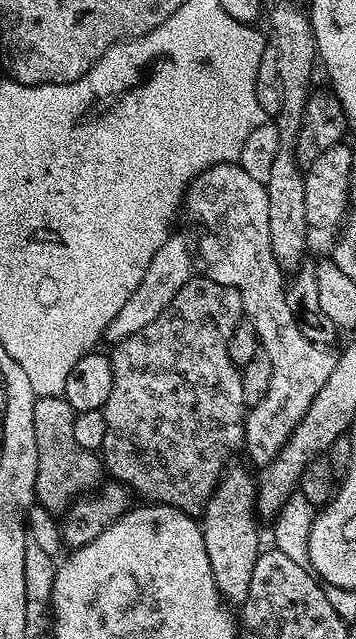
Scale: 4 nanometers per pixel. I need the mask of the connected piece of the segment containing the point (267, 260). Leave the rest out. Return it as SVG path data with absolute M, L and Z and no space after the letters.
M236 162L220 163L214 167L208 167L205 171L200 171L197 175L193 176L193 180L189 182L189 186L185 189L185 195L183 198L184 210L189 210L195 218L201 222L201 227L205 230L205 236L201 239L201 247L199 243L199 263L205 266L204 274L208 278L213 279L219 285L227 285L228 287L234 287L239 293L241 298L241 310L244 318L251 321L251 325L255 325L257 330L257 340L261 343L261 350L267 353L267 357L271 357L271 385L267 389L267 394L264 395L263 401L259 401L259 405L248 408L245 416L245 442L243 444L244 454L249 454L248 462L252 464L254 468L260 469L266 467L274 457L283 449L283 445L287 445L287 441L291 437L291 433L295 433L295 425L299 425L299 421L303 421L303 413L307 413L307 409L311 409L311 401L315 401L315 393L319 393L319 389L323 389L323 385L327 382L327 377L331 377L331 373L335 369L337 364L337 355L328 346L321 346L319 344L312 343L303 335L300 331L300 325L298 323L298 316L295 314L295 307L292 302L286 299L286 278L283 279L283 268L275 261L275 253L271 253L271 229L267 225L267 193L265 192L265 185L259 181L255 181L250 174L245 173Z

